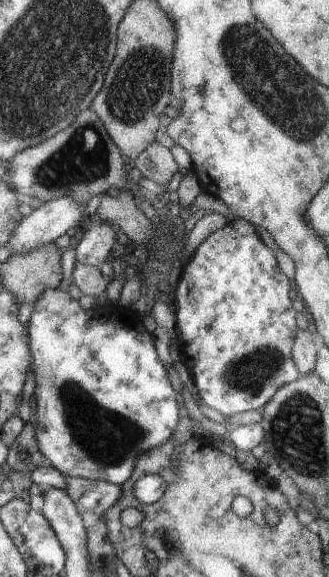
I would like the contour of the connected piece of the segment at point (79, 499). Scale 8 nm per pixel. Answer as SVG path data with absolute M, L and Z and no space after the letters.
M62 475L66 481L65 491L77 506L79 513L92 511L97 515L103 513L115 505L121 497L121 486L109 483L109 481L93 481L81 479L81 477L67 477Z

